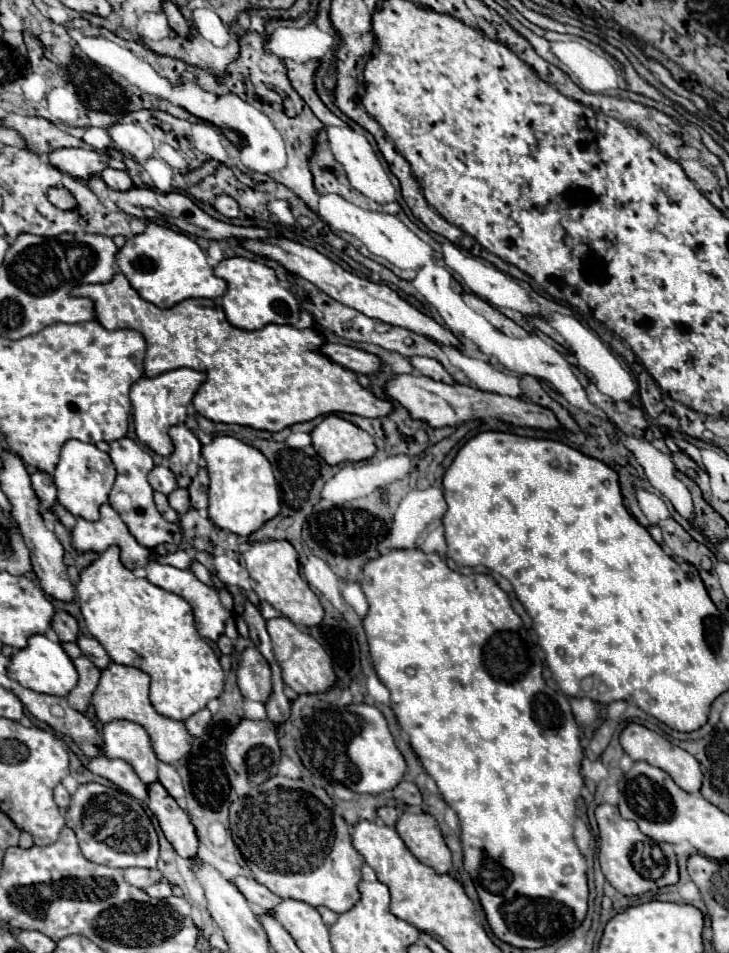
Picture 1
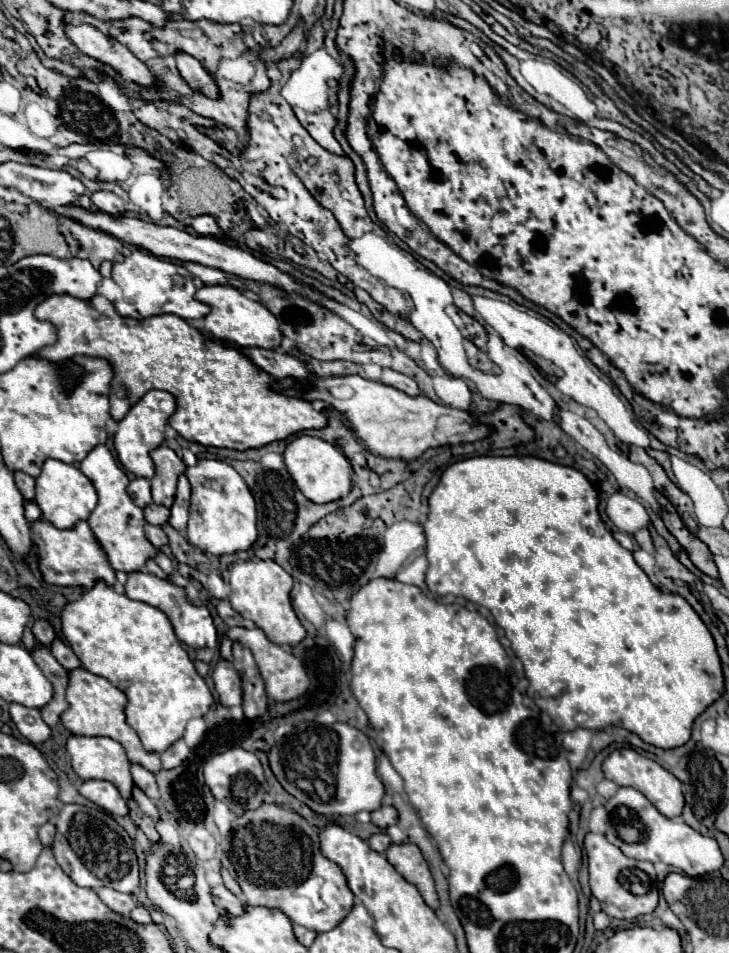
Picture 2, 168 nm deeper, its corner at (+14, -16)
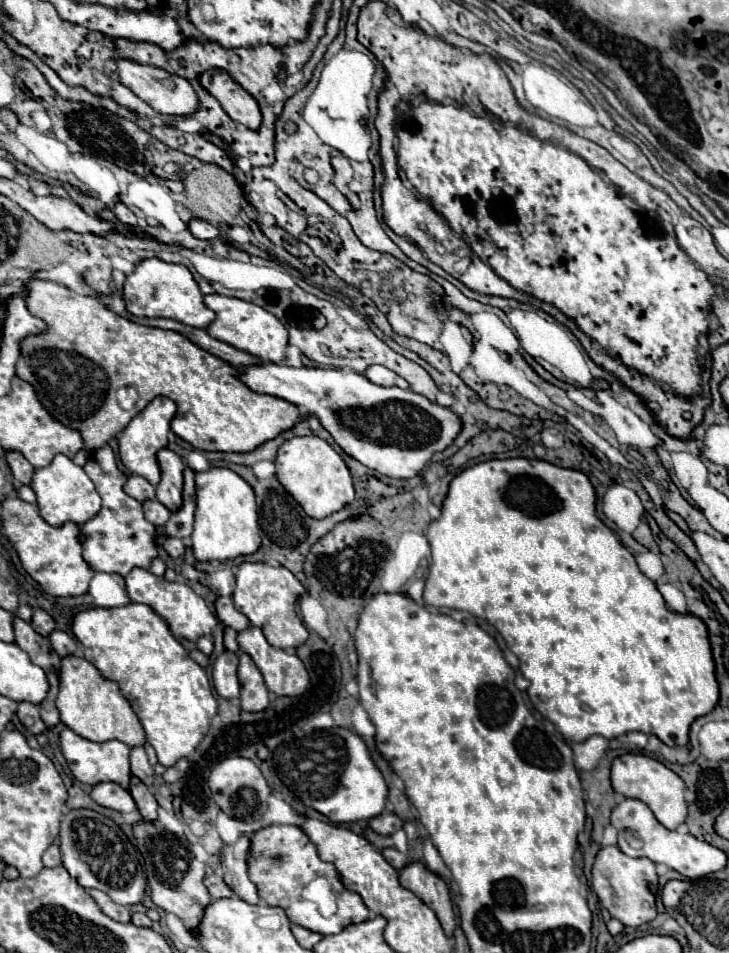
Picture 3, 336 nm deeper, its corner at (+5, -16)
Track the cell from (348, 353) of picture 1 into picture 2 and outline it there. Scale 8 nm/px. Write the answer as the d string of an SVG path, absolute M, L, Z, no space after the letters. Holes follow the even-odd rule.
M216 340L226 348L236 348L238 352L242 352L246 358L252 360L252 364L256 364L260 370L268 372L272 378L284 378L284 376L292 376L298 380L306 380L310 376L308 368L294 356L278 352L278 350L262 350L262 348L238 348L236 344L230 344L226 340Z

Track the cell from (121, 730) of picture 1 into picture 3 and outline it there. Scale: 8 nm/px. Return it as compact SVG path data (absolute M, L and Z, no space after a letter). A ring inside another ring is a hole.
M65 728L61 732L61 752L67 758L67 766L71 768L73 776L83 782L83 784L99 784L99 782L117 782L125 790L129 790L129 780L131 780L131 768L129 768L129 752L131 748L119 740L109 740L109 742L91 742L87 738L81 738L73 730Z

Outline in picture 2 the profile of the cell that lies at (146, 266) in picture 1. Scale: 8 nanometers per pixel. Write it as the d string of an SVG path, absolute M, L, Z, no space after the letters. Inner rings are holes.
M134 248L124 262L114 264L112 280L124 292L124 298L114 304L120 316L142 320L142 318L150 318L158 314L174 314L182 320L194 320L194 318L204 318L210 312L206 304L194 298L196 288L192 284L192 274L184 266L158 258L140 248Z

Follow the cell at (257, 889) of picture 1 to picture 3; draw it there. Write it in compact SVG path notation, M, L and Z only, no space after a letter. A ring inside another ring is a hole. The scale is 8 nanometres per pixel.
M217 874L207 876L207 878L205 878L205 886L207 886L209 894L211 894L215 900L219 900L219 898L231 898L231 896L233 896L233 890L231 890L231 888L223 882L223 878L217 876Z

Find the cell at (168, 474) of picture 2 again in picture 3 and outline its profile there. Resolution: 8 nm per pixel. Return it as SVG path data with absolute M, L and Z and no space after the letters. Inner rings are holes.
M169 448L157 452L159 468L161 468L161 482L157 484L157 500L167 506L171 512L181 508L183 496L183 460Z

